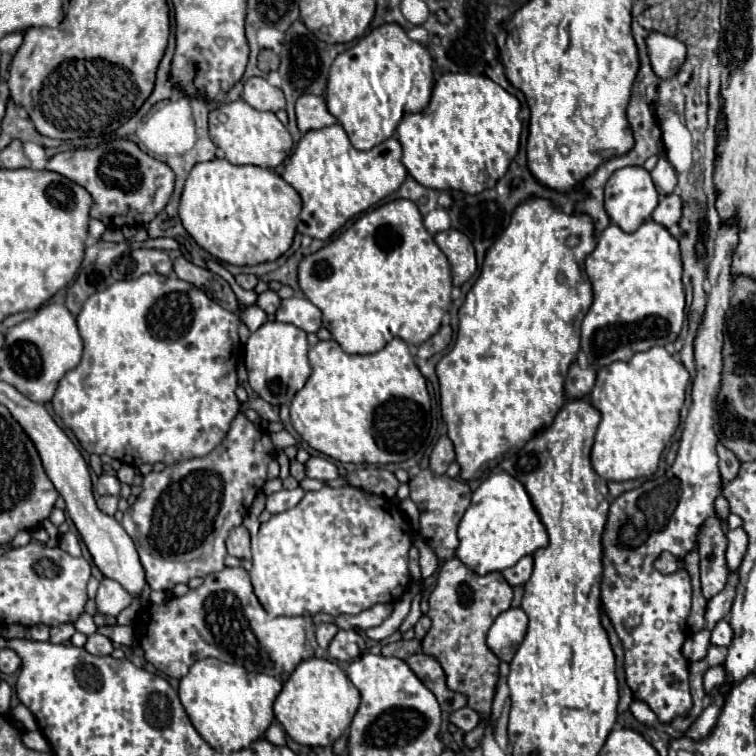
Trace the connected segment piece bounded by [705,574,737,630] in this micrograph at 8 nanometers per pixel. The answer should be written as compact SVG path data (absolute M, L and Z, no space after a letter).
M731 574L729 576L729 582L727 582L727 588L723 588L723 592L719 592L717 596L713 596L709 602L707 602L707 610L705 610L705 622L707 622L707 628L715 628L715 624L723 618L727 618L729 610L731 610L731 604L733 604L733 598L735 598L735 584L737 584L737 574Z

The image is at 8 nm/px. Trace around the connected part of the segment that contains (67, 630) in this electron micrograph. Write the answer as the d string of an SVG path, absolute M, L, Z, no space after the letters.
M59 624L59 626L53 626L53 628L51 628L51 642L53 642L53 644L69 642L73 634L75 634L75 626L73 626L73 624Z

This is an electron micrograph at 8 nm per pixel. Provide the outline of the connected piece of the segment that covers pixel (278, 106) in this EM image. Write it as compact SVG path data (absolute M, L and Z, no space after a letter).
M249 78L245 82L243 90L243 100L253 106L255 110L269 110L277 112L285 108L285 96L279 88L269 86L265 78Z

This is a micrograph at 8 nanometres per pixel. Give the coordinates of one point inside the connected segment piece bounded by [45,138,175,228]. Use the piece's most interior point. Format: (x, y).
(129, 188)

